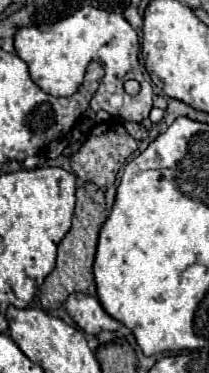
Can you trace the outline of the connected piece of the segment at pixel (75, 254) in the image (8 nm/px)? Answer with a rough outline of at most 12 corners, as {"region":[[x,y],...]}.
{"region":[[77,188],[73,226],[39,288],[55,310],[69,294],[97,294],[93,278],[103,192]]}

